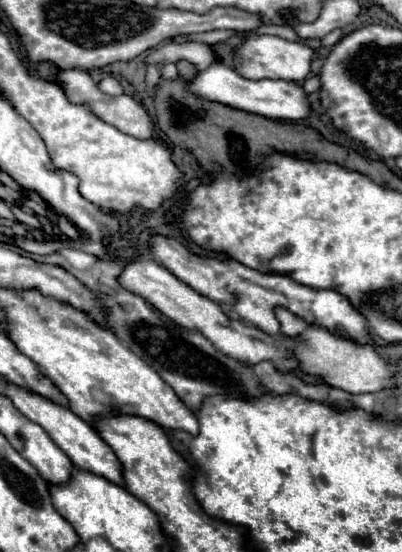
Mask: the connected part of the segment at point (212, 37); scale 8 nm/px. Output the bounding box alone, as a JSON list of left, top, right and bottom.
[172,30,238,44]

